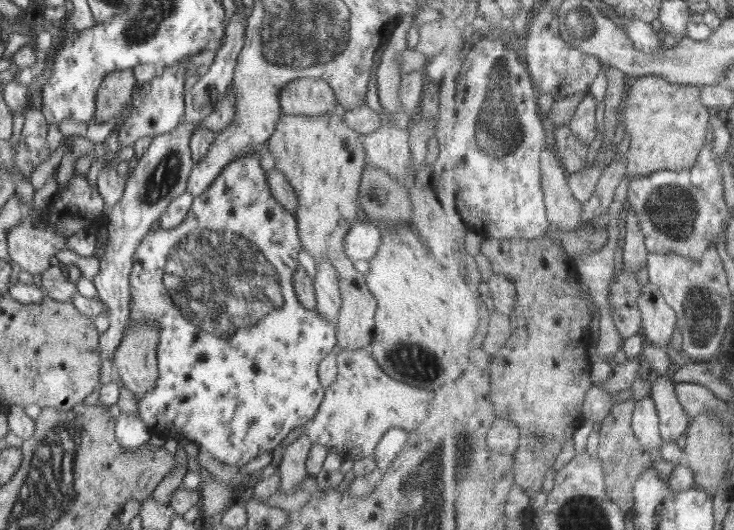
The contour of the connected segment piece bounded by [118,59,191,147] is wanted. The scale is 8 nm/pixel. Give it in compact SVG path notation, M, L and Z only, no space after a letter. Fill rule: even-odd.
M182 59L172 66L155 70L152 80L142 85L133 93L131 113L125 118L118 133L120 147L132 146L138 139L169 133L174 130L183 118L185 111L184 82L191 73L188 59Z

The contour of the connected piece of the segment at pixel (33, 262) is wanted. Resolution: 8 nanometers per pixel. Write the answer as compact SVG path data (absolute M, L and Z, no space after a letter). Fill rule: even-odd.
M32 223L6 230L10 258L32 275L42 274L54 262L55 254L66 248L68 237L50 228L34 227Z

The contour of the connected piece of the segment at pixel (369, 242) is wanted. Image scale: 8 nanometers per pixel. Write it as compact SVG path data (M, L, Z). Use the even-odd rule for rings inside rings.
M365 219L354 222L345 236L345 253L350 256L364 254L366 248L372 248L376 252L380 246L382 232L372 222Z

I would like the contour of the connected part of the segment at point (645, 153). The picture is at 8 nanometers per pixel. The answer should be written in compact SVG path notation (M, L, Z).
M648 75L644 77L639 77L636 79L636 83L632 85L631 95L626 100L626 128L627 132L632 137L632 144L628 150L628 160L624 163L628 164L631 170L629 176L630 180L636 180L637 178L642 178L646 175L651 175L652 173L658 173L661 170L688 170L699 165L701 161L701 156L703 150L710 144L710 134L712 134L712 128L710 124L713 124L712 107L706 106L702 102L702 87L700 85L685 85L672 82L669 78L658 76L658 75Z

